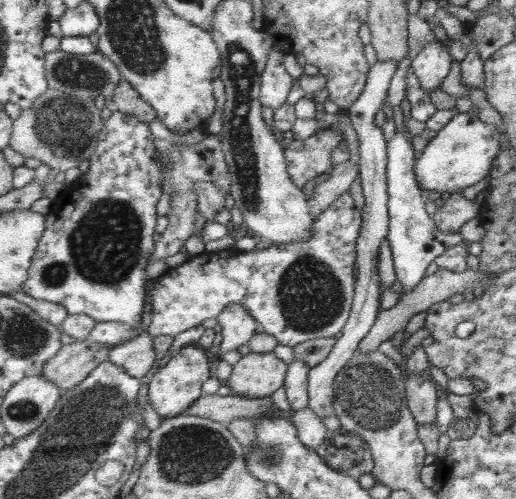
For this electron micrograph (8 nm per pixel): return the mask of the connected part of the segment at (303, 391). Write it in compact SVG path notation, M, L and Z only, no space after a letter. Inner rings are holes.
M295 359L290 364L290 372L286 378L286 392L294 411L310 406L310 367L305 361Z

